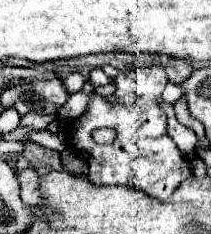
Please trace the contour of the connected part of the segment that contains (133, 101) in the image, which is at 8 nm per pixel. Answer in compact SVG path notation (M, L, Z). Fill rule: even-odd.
M158 65L140 67L140 69L132 69L132 71L118 71L118 75L112 79L112 83L116 85L116 97L120 101L116 105L110 105L108 101L104 101L104 97L90 95L86 111L76 119L74 131L70 133L70 145L76 151L82 151L82 155L86 157L86 161L90 165L90 173L88 173L90 183L94 183L94 185L126 185L126 187L136 187L144 195L148 195L152 199L166 201L180 187L180 183L184 179L192 177L190 163L184 159L184 155L180 153L176 143L166 133L166 113L160 107L160 95L164 91L166 83L168 83L166 71L162 67L158 67ZM100 127L110 127L110 129L118 131L118 137L116 137L116 141L112 145L98 145L98 143L94 143L92 131L96 131Z

